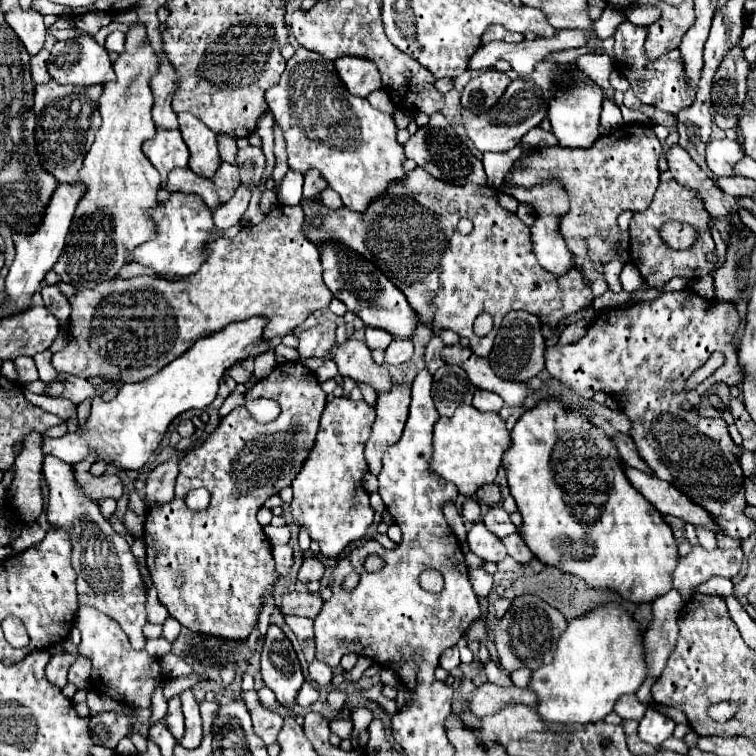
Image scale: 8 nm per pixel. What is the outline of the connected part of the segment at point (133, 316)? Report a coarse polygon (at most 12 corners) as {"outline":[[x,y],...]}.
{"outline":[[300,205],[184,280],[68,298],[58,372],[140,382],[232,322],[290,334],[332,300]]}

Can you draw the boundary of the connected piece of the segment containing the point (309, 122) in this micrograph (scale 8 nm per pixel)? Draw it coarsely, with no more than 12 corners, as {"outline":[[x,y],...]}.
{"outline":[[296,48],[266,102],[290,170],[364,212],[402,178],[392,114]]}

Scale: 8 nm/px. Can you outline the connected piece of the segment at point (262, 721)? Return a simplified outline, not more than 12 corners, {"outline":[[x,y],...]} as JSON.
{"outline":[[254,690],[244,694],[255,734],[276,742],[282,716],[264,708]]}

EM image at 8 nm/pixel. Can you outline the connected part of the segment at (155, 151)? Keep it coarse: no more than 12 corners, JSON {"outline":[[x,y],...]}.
{"outline":[[156,130],[142,146],[162,176],[188,168],[188,148],[178,130]]}

